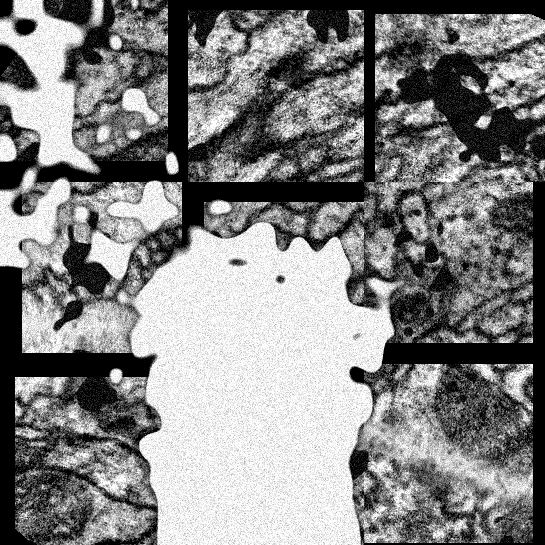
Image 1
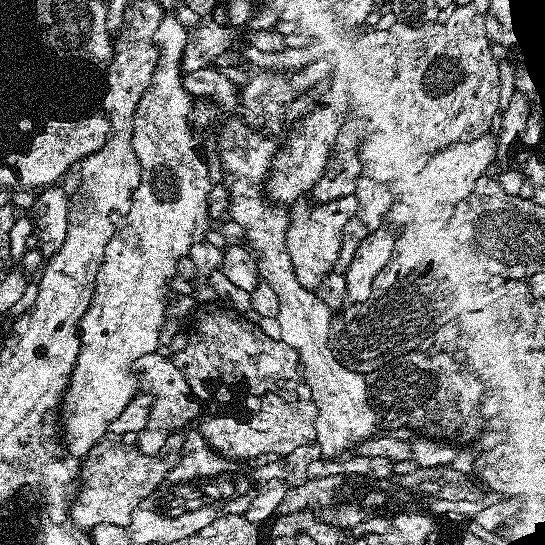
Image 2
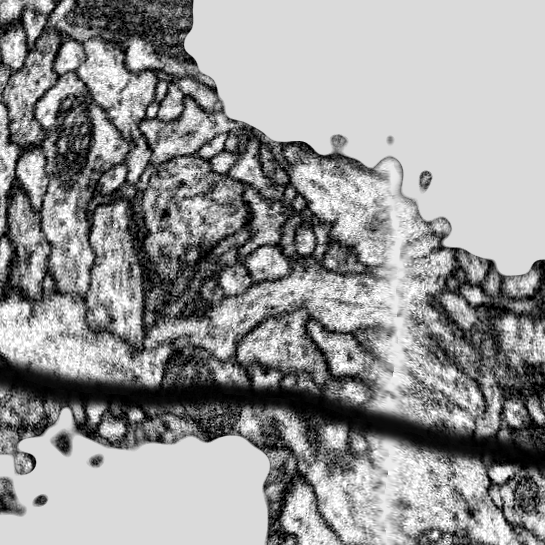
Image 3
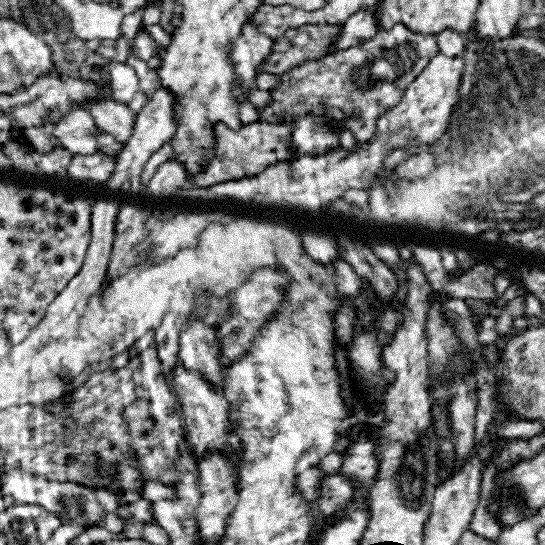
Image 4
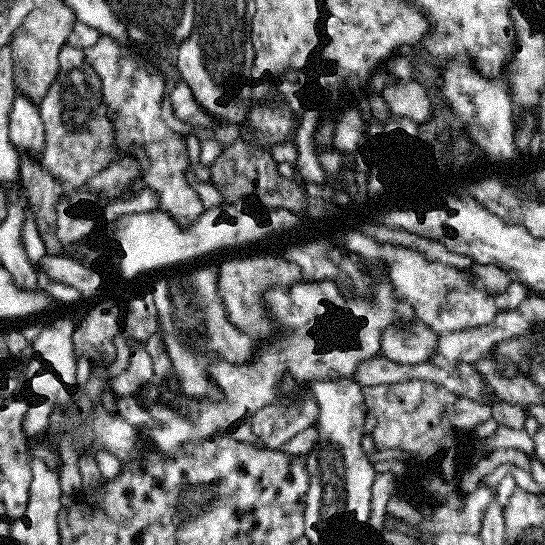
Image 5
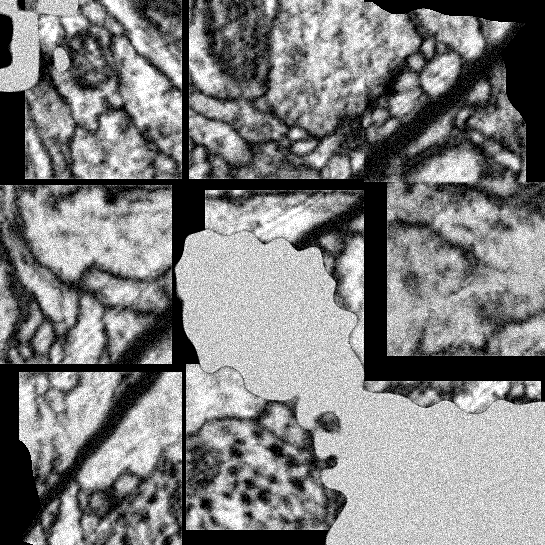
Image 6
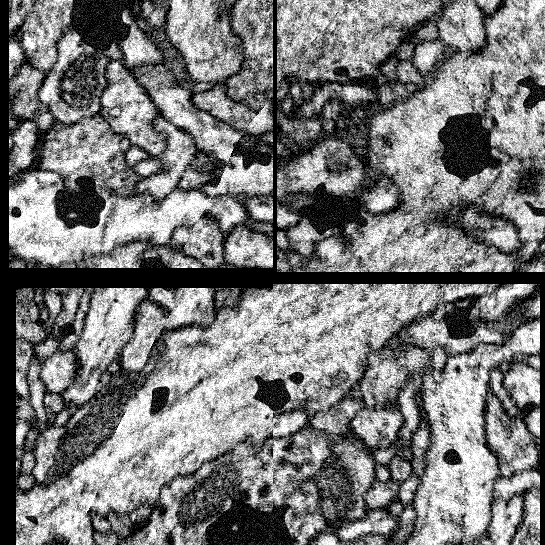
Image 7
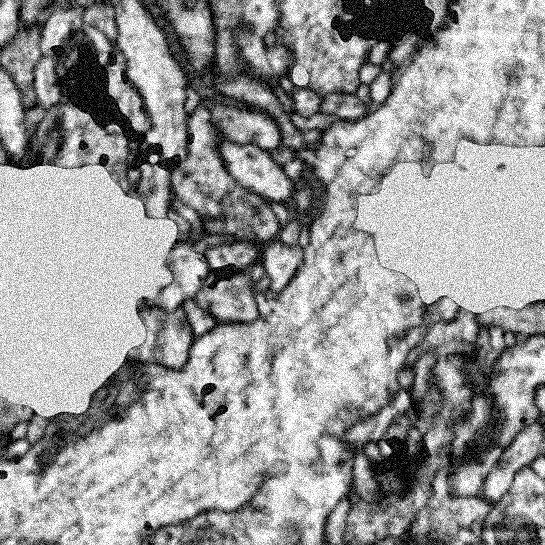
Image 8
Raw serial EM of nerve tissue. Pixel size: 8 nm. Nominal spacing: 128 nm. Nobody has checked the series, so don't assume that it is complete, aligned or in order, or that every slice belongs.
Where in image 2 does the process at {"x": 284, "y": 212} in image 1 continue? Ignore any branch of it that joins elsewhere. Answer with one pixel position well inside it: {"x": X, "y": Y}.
{"x": 345, "y": 422}

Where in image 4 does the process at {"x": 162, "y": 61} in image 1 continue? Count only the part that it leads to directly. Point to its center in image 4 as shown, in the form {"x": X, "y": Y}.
{"x": 486, "y": 335}

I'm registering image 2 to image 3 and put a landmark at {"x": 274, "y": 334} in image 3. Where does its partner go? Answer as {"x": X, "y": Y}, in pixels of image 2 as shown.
{"x": 306, "y": 272}

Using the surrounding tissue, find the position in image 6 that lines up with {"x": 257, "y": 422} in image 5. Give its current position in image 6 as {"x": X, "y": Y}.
{"x": 261, "y": 414}

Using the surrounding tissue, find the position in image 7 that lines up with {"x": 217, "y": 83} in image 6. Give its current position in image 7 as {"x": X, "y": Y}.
{"x": 206, "y": 84}

